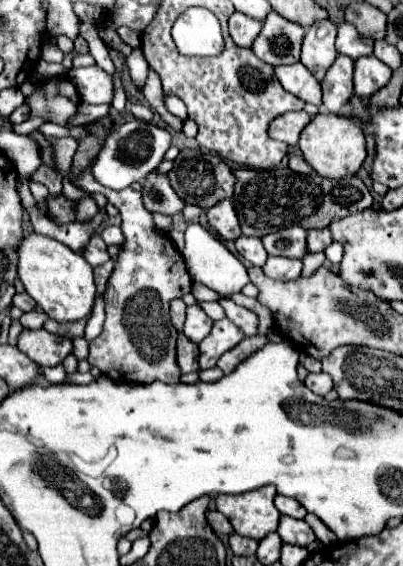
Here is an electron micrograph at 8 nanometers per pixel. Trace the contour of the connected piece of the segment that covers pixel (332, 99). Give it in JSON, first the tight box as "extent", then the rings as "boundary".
{"extent":[322,55,354,113],"boundary":[[[338,55],[332,67],[328,69],[326,77],[322,79],[322,91],[324,91],[322,111],[340,113],[340,107],[350,101],[350,97],[354,95],[352,71],[354,71],[354,61],[346,55]]]}

